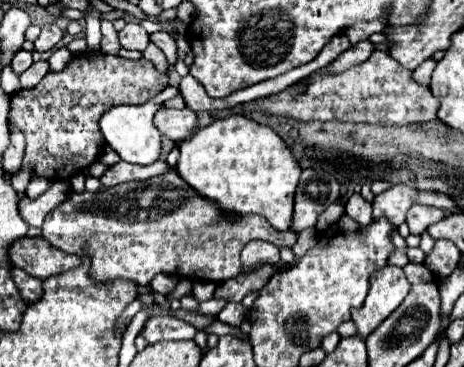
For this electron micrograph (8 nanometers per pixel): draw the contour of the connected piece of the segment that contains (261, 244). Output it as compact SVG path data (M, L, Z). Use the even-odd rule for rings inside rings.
M251 240L245 244L243 252L241 252L241 262L243 262L243 270L249 272L251 266L255 264L277 264L279 262L279 250L281 246L275 246L271 242L265 240Z

